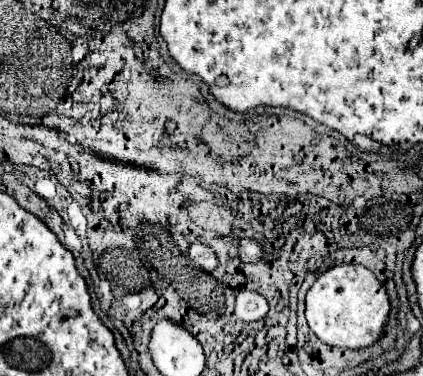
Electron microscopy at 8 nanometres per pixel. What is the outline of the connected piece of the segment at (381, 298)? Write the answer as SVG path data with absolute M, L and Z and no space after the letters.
M336 265L324 271L306 293L306 319L312 333L330 347L364 349L386 331L390 299L384 283L362 265Z

